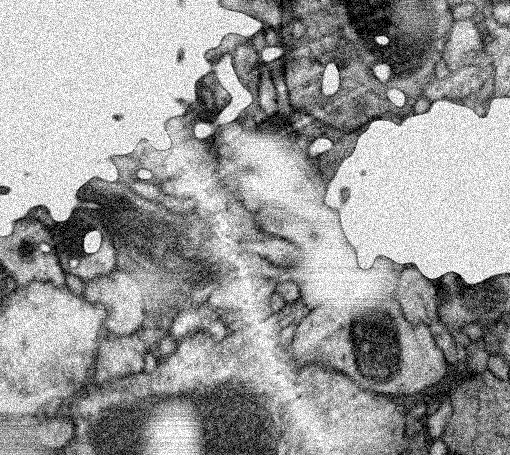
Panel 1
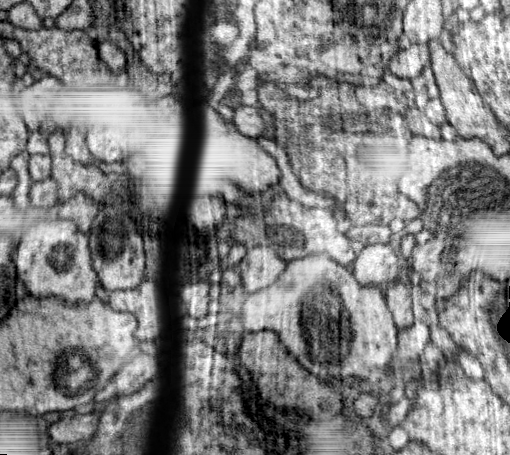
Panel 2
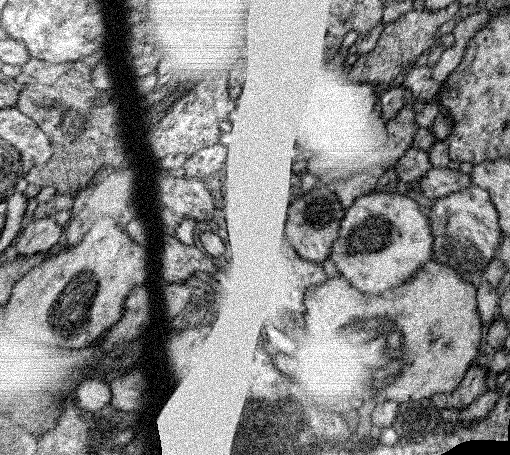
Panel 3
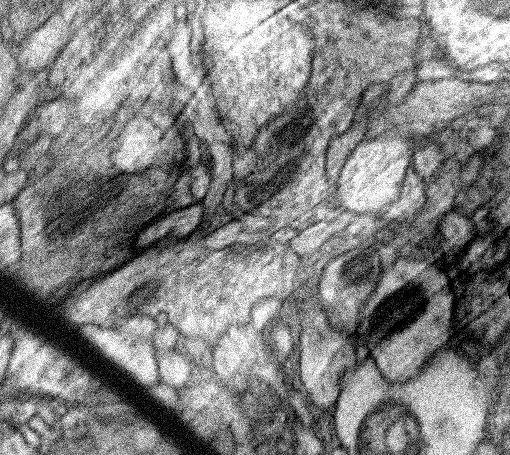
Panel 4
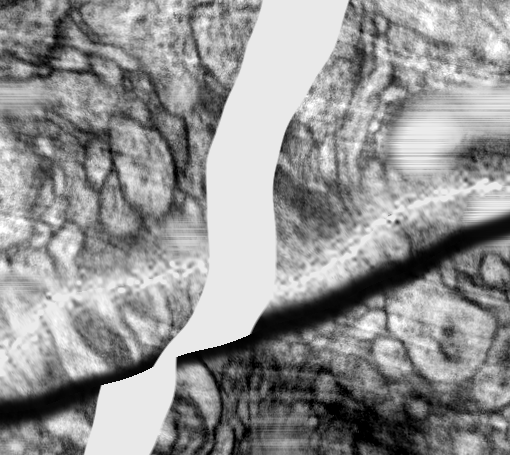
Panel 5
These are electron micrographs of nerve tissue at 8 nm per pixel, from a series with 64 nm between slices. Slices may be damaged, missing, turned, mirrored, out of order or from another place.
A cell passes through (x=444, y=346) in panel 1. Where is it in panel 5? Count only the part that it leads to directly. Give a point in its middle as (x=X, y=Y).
(x=494, y=302)

